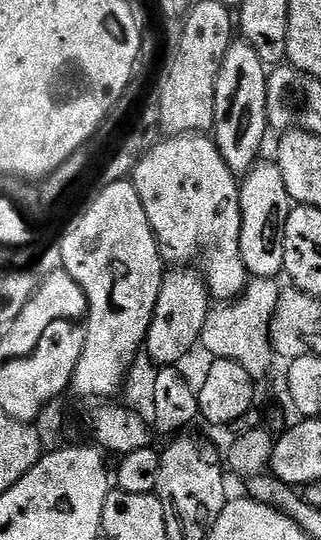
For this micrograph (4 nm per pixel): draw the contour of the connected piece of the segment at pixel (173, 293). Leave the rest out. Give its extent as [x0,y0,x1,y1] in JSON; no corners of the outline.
[144,267,212,367]

